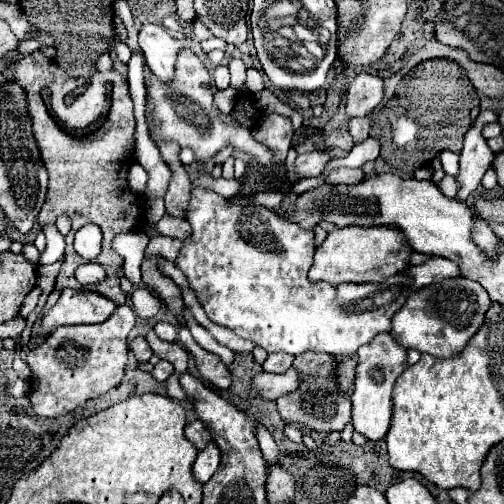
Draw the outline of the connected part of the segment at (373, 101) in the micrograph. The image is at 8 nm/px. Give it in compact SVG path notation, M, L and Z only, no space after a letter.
M360 72L356 74L346 92L346 114L350 118L366 116L382 102L382 96L384 96L382 78L372 76L368 72Z

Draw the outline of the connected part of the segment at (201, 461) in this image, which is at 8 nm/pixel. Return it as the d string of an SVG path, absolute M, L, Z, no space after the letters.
M210 442L210 444L198 454L198 458L196 458L196 462L194 462L192 472L194 472L196 480L206 482L206 480L216 472L218 462L220 462L220 448L218 448L214 442Z

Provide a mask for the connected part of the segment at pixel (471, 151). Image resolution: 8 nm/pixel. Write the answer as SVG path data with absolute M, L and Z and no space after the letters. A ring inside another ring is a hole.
M482 110L478 114L478 118L472 122L472 126L468 128L468 132L464 134L464 148L460 152L460 172L456 176L458 184L460 184L460 192L456 196L456 200L464 200L470 196L470 192L474 192L480 186L482 176L486 174L486 170L490 168L494 154L486 144L486 138L482 136L482 130L486 124L498 120L498 116L490 110Z

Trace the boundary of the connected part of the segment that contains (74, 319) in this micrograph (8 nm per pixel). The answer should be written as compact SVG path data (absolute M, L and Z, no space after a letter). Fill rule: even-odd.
M62 290L56 306L44 314L42 324L38 328L38 336L50 336L52 330L60 326L72 326L72 324L98 324L104 322L112 312L116 304L96 292L88 290Z

